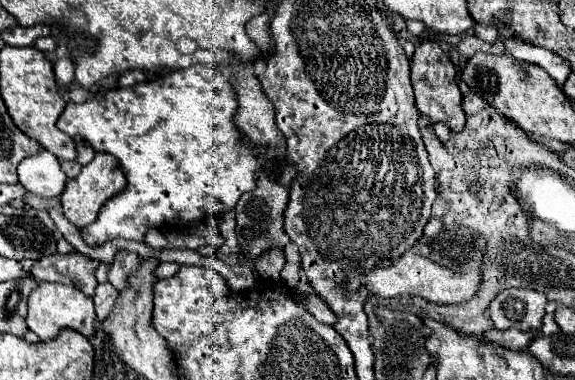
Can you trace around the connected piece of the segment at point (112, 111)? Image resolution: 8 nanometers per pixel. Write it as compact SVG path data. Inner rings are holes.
M194 65L182 71L172 71L168 77L132 87L110 89L100 99L88 99L86 103L66 103L58 119L58 129L70 137L82 137L92 145L96 153L110 153L118 159L126 187L104 203L96 221L86 229L80 229L82 239L90 247L100 247L110 239L124 237L144 241L150 229L164 227L170 217L180 217L186 211L186 227L194 221L206 219L210 213L226 213L234 209L242 193L254 191L262 161L252 149L252 143L238 131L234 115L238 111L238 99L234 85L218 67Z

